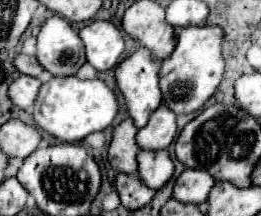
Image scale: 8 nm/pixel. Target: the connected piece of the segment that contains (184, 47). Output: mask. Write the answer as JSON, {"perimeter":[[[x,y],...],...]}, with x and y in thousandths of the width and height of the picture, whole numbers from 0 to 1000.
{"perimeter":[[[774,111],[720,120],[682,148],[674,231],[621,287],[621,454],[674,528],[743,519],[782,491],[782,472],[828,426],[858,352],[858,259],[851,259],[858,139],[843,120]]]}

